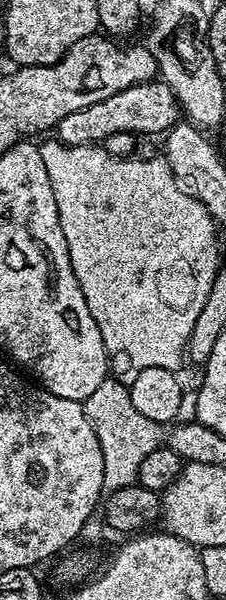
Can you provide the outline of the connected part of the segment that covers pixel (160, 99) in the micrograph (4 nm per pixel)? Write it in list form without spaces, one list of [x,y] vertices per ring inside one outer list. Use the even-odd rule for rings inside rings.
[[[149,80],[136,86],[128,86],[128,90],[120,90],[112,94],[112,98],[104,98],[104,102],[92,102],[92,106],[84,106],[84,110],[76,110],[76,114],[68,114],[68,118],[60,118],[56,129],[56,139],[58,143],[72,146],[82,146],[84,144],[94,144],[95,142],[106,142],[109,136],[118,136],[121,132],[139,132],[142,136],[154,136],[165,133],[171,126],[179,123],[180,109],[178,100],[170,92],[170,89],[162,86],[159,92],[154,92],[156,86],[154,80]]]

